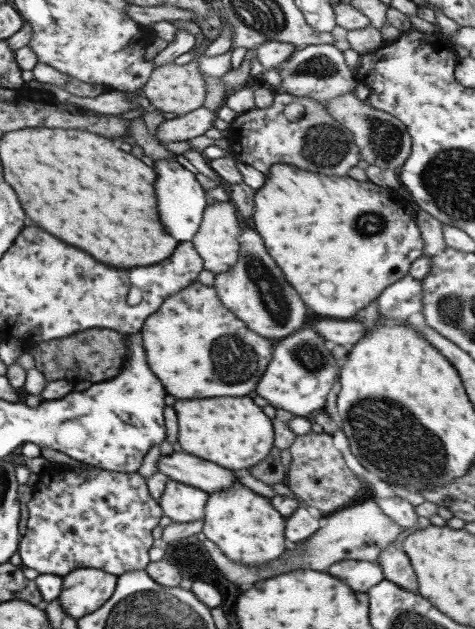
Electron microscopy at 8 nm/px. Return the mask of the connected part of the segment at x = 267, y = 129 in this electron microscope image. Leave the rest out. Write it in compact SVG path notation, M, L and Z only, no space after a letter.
M274 91L273 102L267 108L255 108L246 110L228 123L228 148L236 160L239 160L255 168L264 175L273 164L283 163L307 172L317 174L329 174L329 176L347 176L347 170L357 164L358 148L353 142L353 136L346 128L337 122L326 111L326 108L318 102L306 96L291 96L287 93Z

